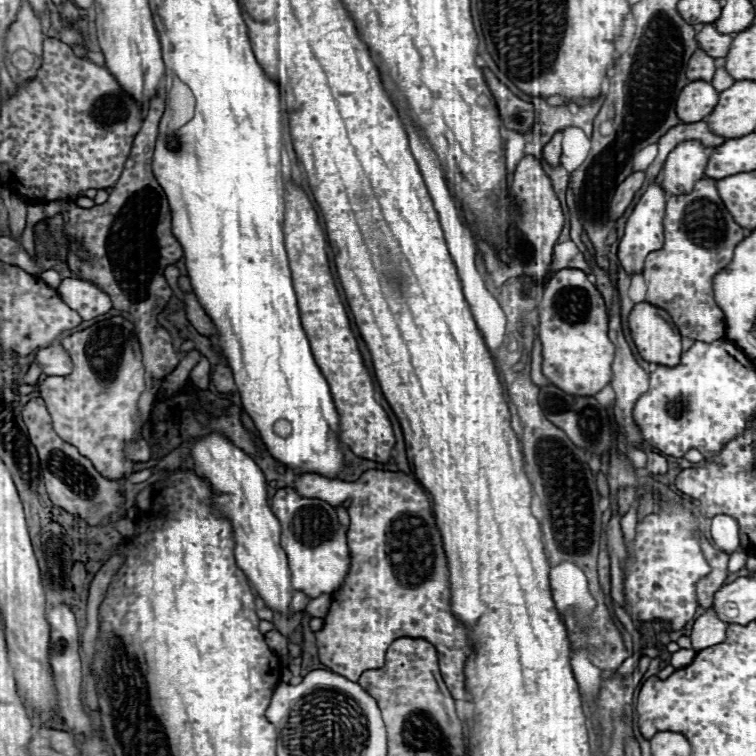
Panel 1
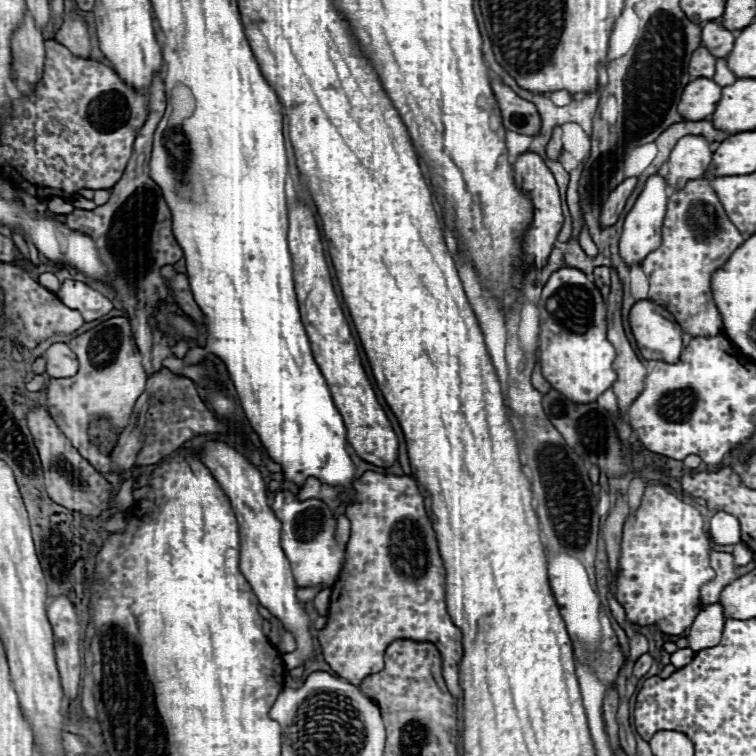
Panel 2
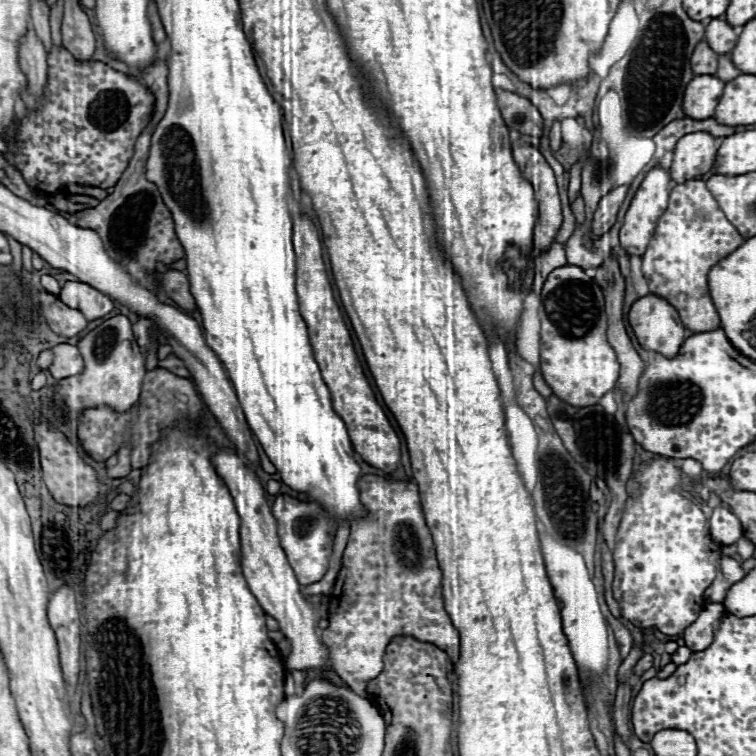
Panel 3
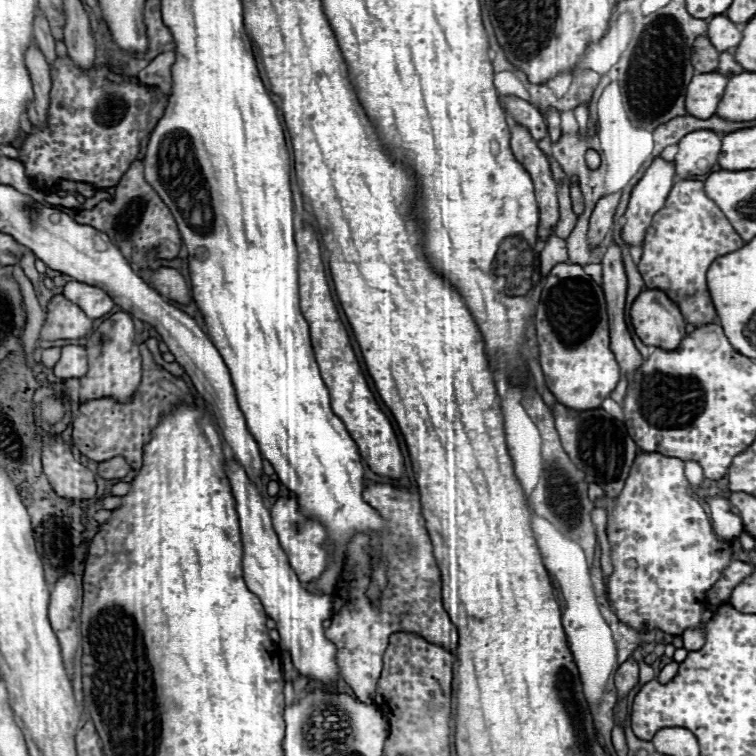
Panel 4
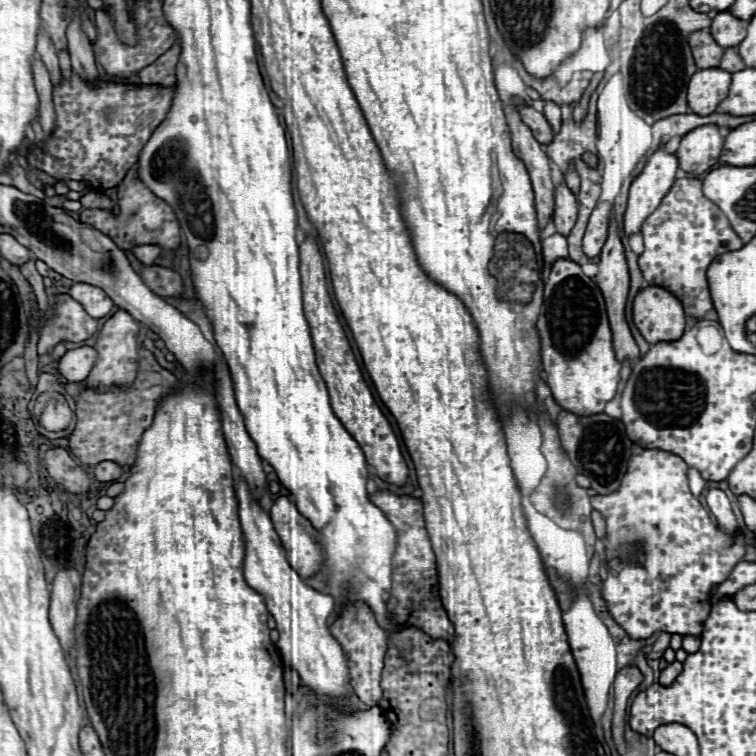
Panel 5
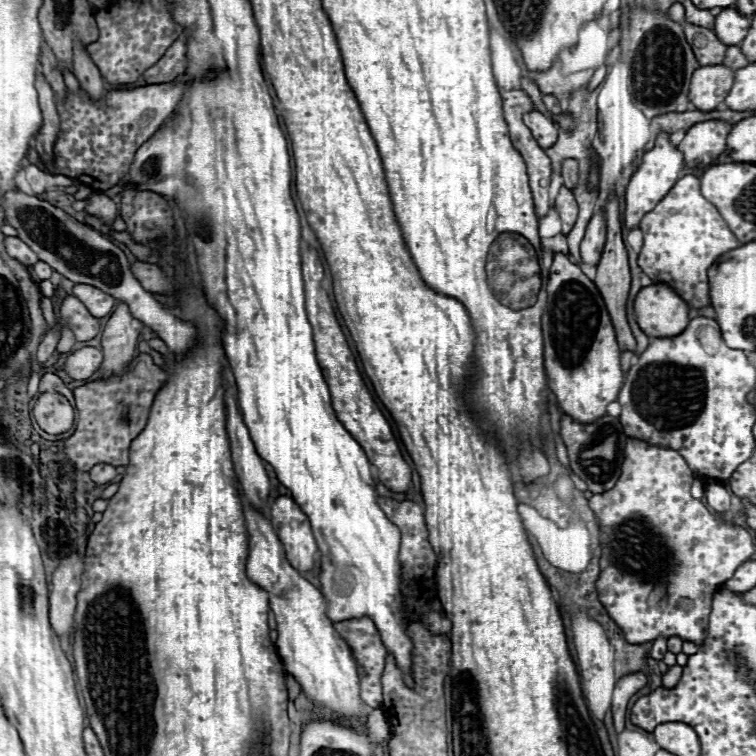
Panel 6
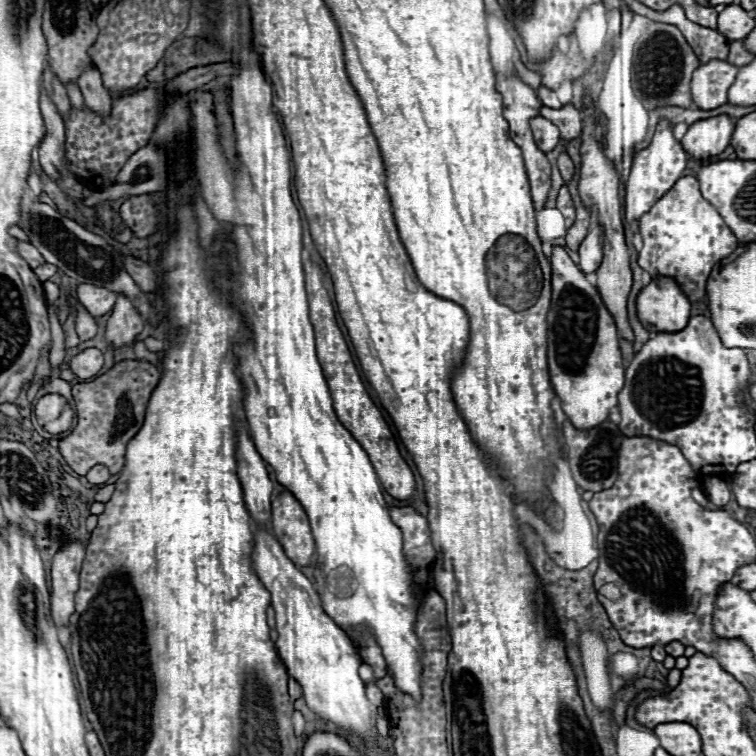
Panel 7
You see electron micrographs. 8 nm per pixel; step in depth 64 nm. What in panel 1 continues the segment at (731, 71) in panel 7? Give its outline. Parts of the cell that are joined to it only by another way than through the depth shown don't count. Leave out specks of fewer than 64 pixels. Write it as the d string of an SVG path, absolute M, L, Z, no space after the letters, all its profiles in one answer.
M690 82L676 100L676 114L680 120L704 120L704 116L716 106L716 100L718 90L714 90L710 82Z

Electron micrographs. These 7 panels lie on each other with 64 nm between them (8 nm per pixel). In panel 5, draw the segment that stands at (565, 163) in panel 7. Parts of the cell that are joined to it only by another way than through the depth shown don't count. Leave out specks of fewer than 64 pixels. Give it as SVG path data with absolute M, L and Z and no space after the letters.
M570 162L568 170L566 170L566 174L564 174L564 182L566 182L566 186L572 190L572 194L578 194L580 178L578 178L578 172L576 172L576 168L574 168L574 164L572 164L572 162Z

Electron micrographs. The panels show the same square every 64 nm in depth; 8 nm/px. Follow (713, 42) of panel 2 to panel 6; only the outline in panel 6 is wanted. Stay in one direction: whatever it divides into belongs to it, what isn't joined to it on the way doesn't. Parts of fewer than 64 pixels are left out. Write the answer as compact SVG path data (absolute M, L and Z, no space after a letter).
M730 6L730 8L724 8L716 16L714 32L716 32L716 36L720 36L720 40L726 46L732 46L732 44L740 44L744 40L750 24L752 24L752 18L742 16L734 6Z

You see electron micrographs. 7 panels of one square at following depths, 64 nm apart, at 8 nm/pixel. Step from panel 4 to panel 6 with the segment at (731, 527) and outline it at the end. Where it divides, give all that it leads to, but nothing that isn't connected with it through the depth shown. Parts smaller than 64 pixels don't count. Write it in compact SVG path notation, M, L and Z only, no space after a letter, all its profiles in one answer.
M706 480L706 500L718 514L726 512L730 506L730 492L718 480Z

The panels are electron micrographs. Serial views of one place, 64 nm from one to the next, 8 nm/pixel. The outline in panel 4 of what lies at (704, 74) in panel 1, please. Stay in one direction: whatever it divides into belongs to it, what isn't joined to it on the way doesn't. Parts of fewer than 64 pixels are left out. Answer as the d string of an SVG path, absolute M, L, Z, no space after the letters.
M698 36L694 40L692 64L694 64L696 72L714 72L718 68L718 56L720 56L720 52L712 46L708 36Z

